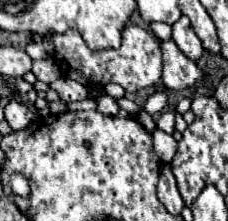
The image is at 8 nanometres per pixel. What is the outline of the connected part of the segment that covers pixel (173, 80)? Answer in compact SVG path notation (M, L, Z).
M173 40L163 42L163 84L171 90L181 90L185 86L193 86L203 80L205 72L197 66L197 62L183 56L183 52L175 46Z

